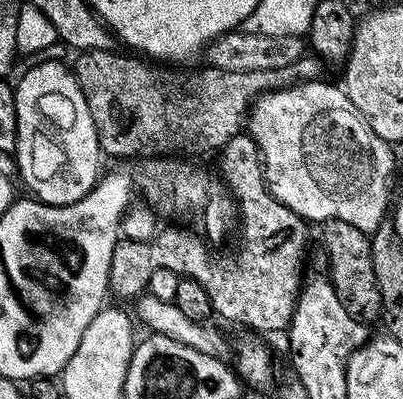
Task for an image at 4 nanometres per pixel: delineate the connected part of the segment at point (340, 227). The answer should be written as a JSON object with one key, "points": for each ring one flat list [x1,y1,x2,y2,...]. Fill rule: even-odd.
{"points":[[340,220,322,221,323,248,327,251,327,268,329,279,337,298,341,298,341,306,353,314,353,318,364,322,378,321,383,314,381,290,377,286,377,274,373,266,371,253,371,236,357,230,350,222]]}

